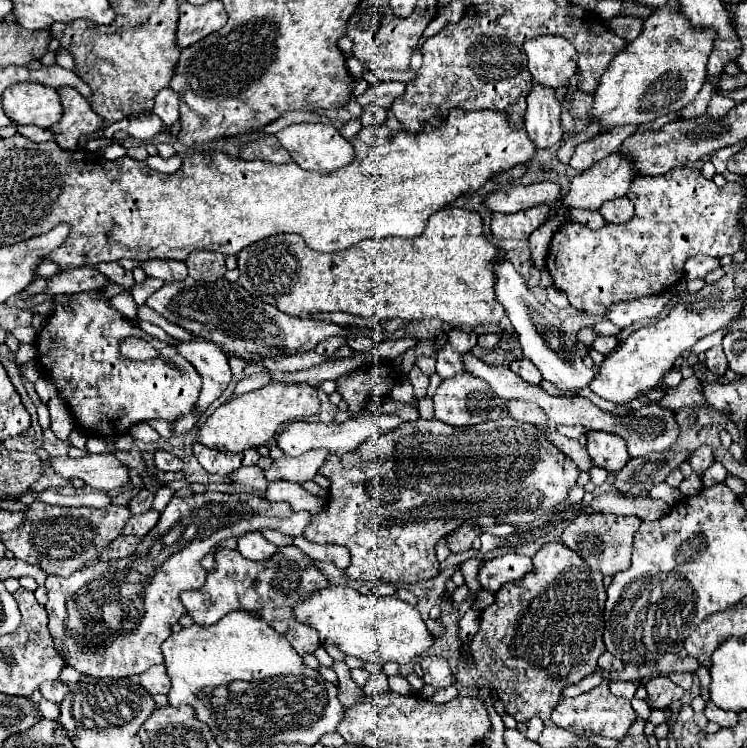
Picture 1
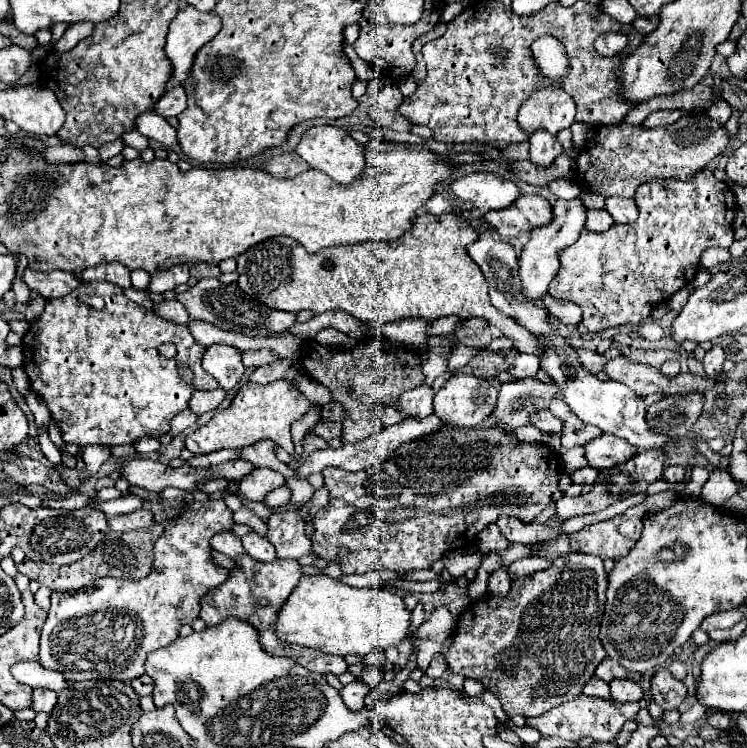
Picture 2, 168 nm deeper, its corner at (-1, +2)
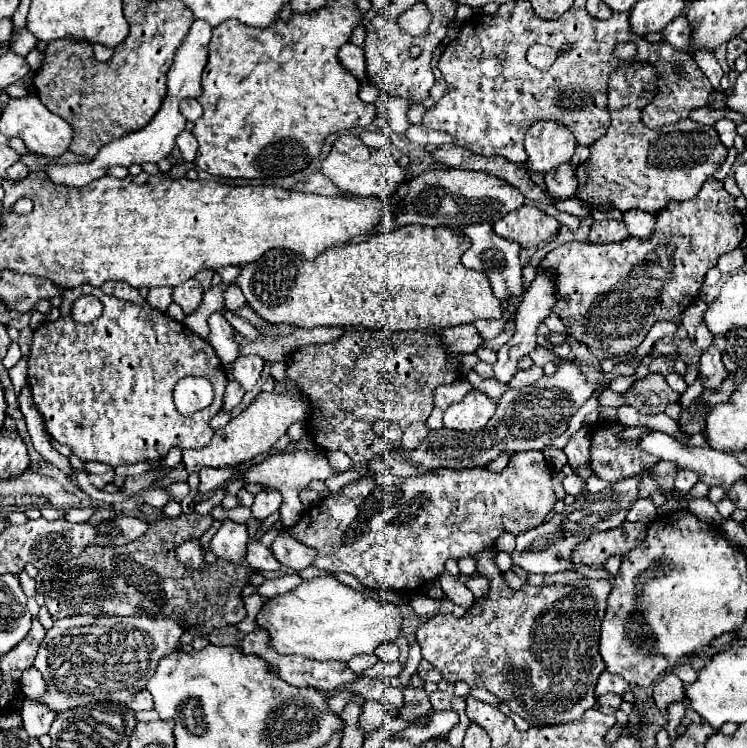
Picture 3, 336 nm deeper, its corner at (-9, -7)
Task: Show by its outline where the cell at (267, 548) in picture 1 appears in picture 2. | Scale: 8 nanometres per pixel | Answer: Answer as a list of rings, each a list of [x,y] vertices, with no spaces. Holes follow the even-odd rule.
[[[255,531],[247,533],[243,539],[243,547],[245,551],[255,559],[255,561],[273,561],[275,555],[275,547],[261,535],[257,535]]]

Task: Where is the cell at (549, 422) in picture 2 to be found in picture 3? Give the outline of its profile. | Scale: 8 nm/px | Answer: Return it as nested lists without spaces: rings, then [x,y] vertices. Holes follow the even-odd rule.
[[[581,428],[579,432],[573,434],[569,444],[563,448],[569,458],[569,466],[583,482],[593,474],[591,466],[589,466],[589,462],[591,462],[589,460],[589,446],[591,446],[591,436],[587,436],[587,430]]]

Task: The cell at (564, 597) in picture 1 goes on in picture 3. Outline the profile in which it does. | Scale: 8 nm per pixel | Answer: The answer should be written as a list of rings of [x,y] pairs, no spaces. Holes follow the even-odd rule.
[[[489,550],[489,552],[481,552],[479,556],[475,556],[475,562],[477,562],[477,574],[483,576],[489,580],[489,592],[483,596],[483,598],[477,598],[475,604],[465,612],[463,618],[455,618],[453,614],[437,614],[433,618],[429,618],[425,624],[421,624],[415,632],[415,638],[417,638],[417,644],[421,646],[421,654],[427,662],[431,662],[441,674],[445,680],[449,682],[457,682],[457,680],[463,680],[467,682],[471,688],[485,688],[489,692],[493,692],[503,704],[509,706],[509,710],[513,714],[519,714],[523,720],[527,720],[531,726],[549,726],[549,724],[565,724],[565,722],[575,722],[575,720],[581,720],[585,710],[593,708],[597,698],[595,698],[595,684],[597,684],[597,678],[599,674],[605,670],[603,666],[603,660],[599,658],[599,634],[601,634],[601,622],[603,622],[603,616],[605,616],[605,606],[607,606],[607,598],[609,598],[609,592],[611,592],[611,584],[609,580],[577,580],[575,584],[551,584],[551,586],[521,586],[519,590],[513,590],[509,594],[509,586],[505,584],[502,572],[497,568],[495,564],[495,550]]]

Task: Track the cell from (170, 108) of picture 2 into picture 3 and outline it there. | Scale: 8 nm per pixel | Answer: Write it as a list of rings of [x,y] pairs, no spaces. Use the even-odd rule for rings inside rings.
[[[185,98],[179,102],[179,108],[181,108],[181,114],[189,120],[189,122],[195,122],[197,118],[201,118],[203,114],[203,108],[201,104],[195,100],[195,98]]]

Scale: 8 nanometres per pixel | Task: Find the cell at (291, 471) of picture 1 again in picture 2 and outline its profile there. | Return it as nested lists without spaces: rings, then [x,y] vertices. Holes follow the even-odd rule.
[[[255,467],[255,471],[251,471],[251,475],[245,475],[239,481],[239,491],[241,491],[241,495],[245,495],[251,501],[263,501],[263,497],[269,491],[273,491],[281,485],[285,485],[285,479],[281,473],[267,469],[267,467]]]

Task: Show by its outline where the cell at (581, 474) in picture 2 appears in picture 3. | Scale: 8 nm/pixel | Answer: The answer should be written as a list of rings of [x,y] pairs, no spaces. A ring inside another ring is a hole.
[[[571,474],[571,476],[567,476],[567,478],[563,480],[563,488],[565,488],[565,492],[571,494],[571,496],[583,494],[583,482],[581,482],[579,476],[575,476],[575,474]]]

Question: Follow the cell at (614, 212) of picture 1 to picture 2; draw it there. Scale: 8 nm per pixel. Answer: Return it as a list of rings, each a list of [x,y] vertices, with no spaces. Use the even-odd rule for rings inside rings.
[[[607,197],[605,209],[615,219],[615,223],[631,223],[631,221],[637,219],[637,205],[635,205],[633,199]]]

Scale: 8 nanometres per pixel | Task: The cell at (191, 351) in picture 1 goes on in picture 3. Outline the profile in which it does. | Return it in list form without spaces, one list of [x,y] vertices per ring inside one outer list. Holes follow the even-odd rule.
[[[241,356],[231,364],[231,374],[245,390],[251,390],[259,380],[263,364],[265,362],[259,356]]]

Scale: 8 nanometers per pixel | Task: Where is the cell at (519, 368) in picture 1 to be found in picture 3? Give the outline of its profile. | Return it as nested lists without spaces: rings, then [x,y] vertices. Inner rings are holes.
[[[533,366],[531,370],[521,370],[521,372],[509,382],[509,386],[511,386],[511,388],[525,388],[525,386],[529,386],[529,384],[535,384],[541,376],[543,376],[543,368]]]

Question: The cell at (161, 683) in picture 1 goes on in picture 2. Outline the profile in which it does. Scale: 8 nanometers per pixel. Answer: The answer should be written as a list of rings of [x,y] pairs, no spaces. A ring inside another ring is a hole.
[[[141,675],[141,677],[133,679],[131,685],[133,685],[133,689],[135,689],[135,693],[137,693],[139,697],[151,695],[151,691],[153,691],[153,687],[151,687],[151,677],[149,677],[149,675]]]

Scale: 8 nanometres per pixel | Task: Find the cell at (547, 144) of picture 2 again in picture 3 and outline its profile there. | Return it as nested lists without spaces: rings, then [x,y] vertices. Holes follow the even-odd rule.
[[[563,164],[551,172],[545,174],[545,190],[555,200],[569,200],[575,198],[577,180],[575,180],[575,168],[571,164]]]

